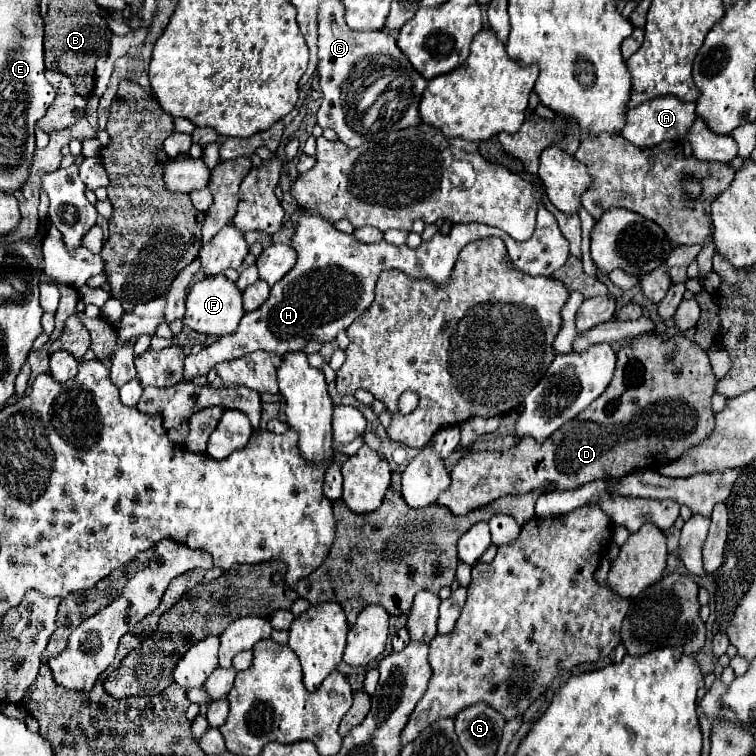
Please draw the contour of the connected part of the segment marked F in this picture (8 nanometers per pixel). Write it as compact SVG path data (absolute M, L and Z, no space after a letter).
M223 274L209 276L209 278L195 282L193 288L187 292L185 306L187 306L187 312L183 316L183 324L195 332L203 332L209 336L225 336L225 334L235 332L239 326L239 320L245 314L243 302L241 302L241 292Z

